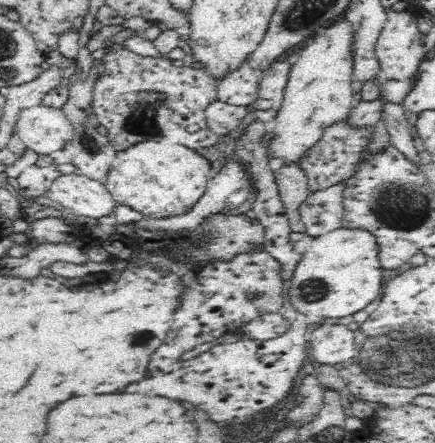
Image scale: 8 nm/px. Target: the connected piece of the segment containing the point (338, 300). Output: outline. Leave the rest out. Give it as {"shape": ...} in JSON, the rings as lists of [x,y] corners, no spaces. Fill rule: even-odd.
{"shape":[[[342,227],[311,239],[311,244],[301,251],[301,259],[295,265],[295,271],[288,289],[290,295],[289,303],[291,303],[298,312],[307,315],[307,317],[314,322],[320,320],[350,321],[350,317],[346,317],[346,315],[352,315],[352,313],[356,313],[356,311],[362,311],[368,303],[372,303],[372,307],[374,307],[375,300],[378,301],[381,295],[382,283],[386,279],[385,273],[386,271],[380,267],[380,261],[378,261],[378,242],[376,242],[376,236],[366,229],[348,229]]]}

